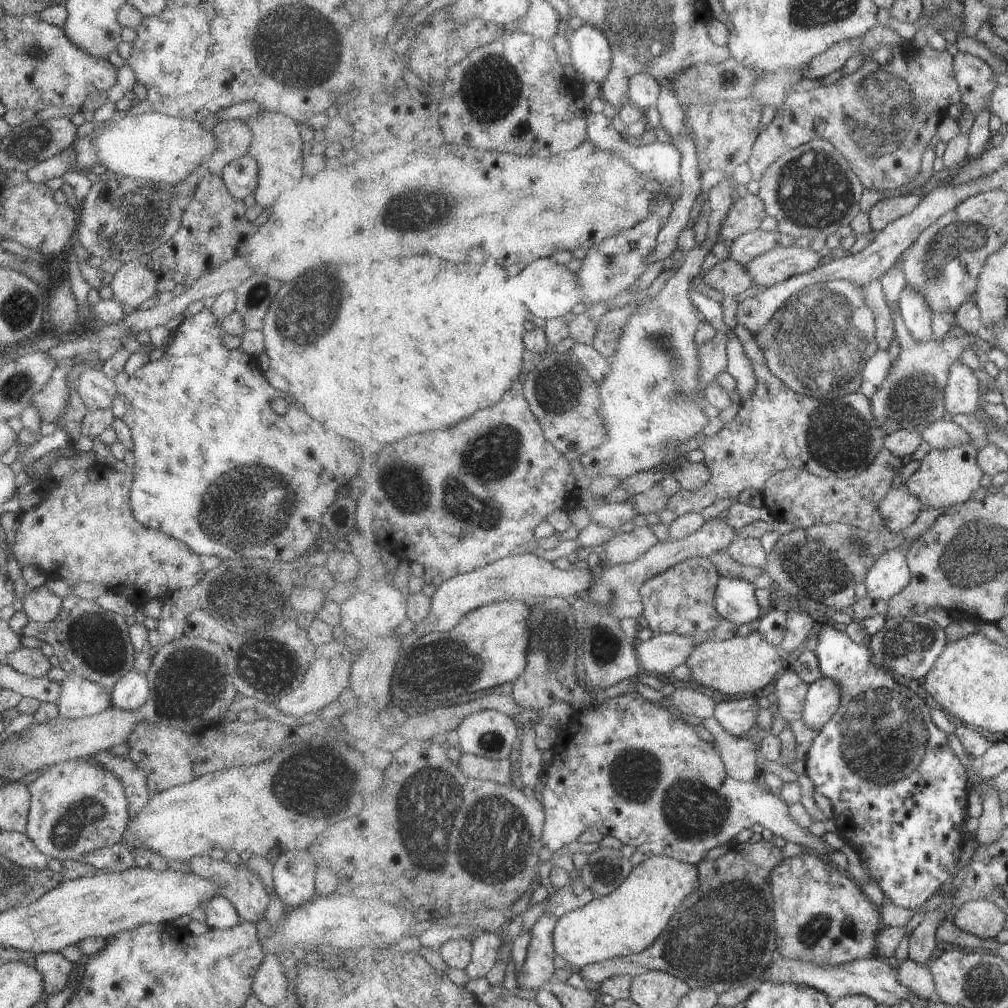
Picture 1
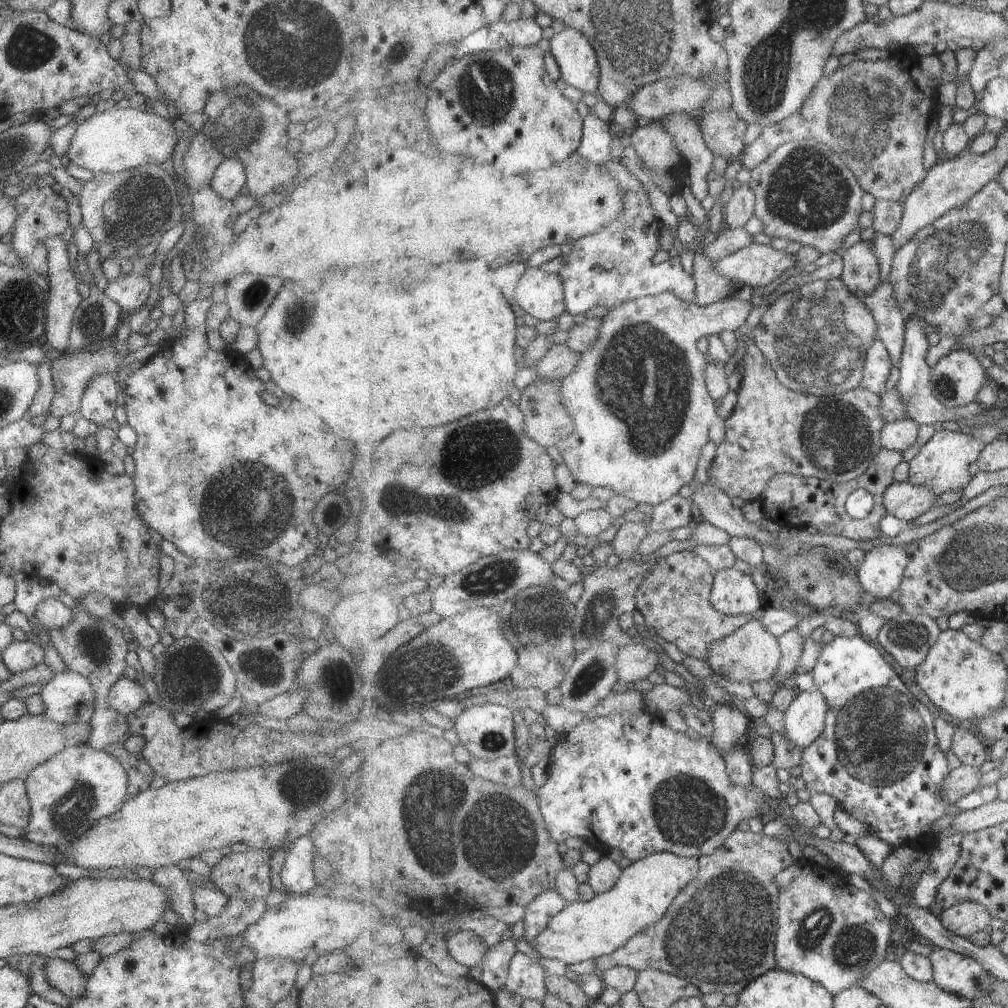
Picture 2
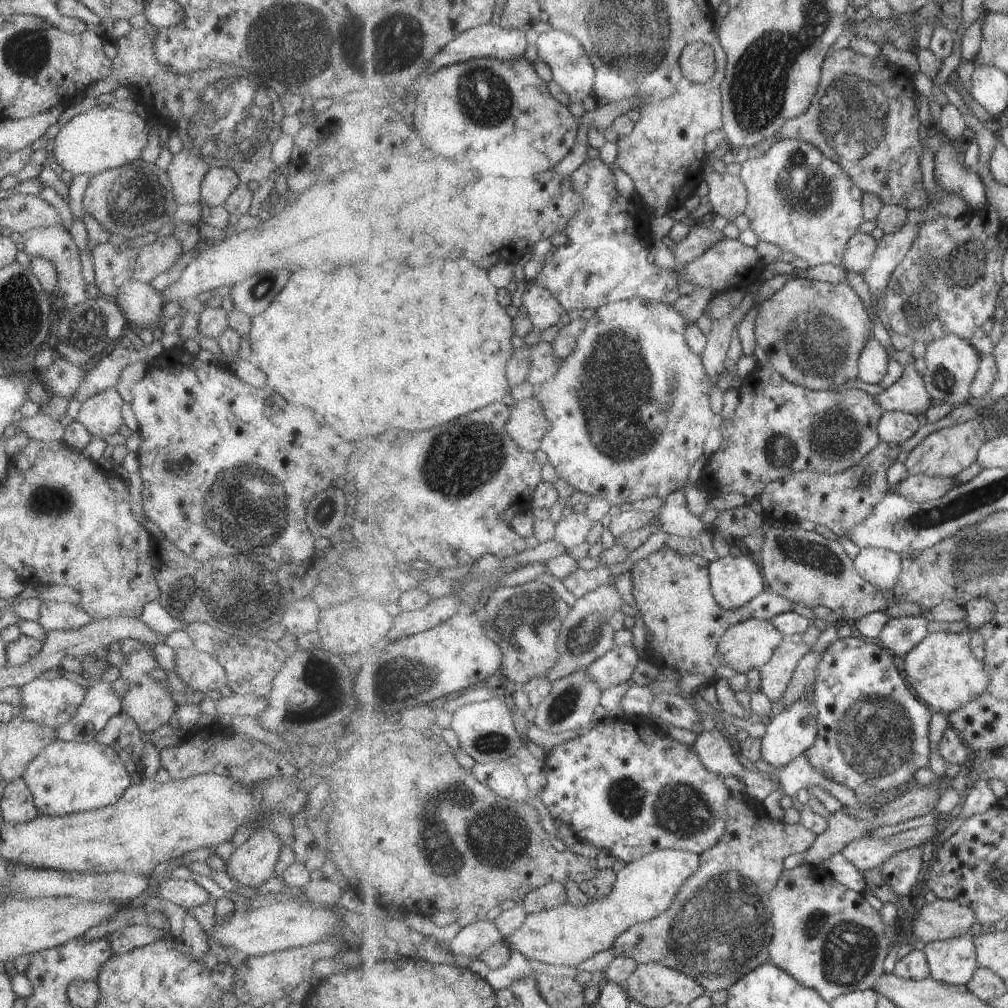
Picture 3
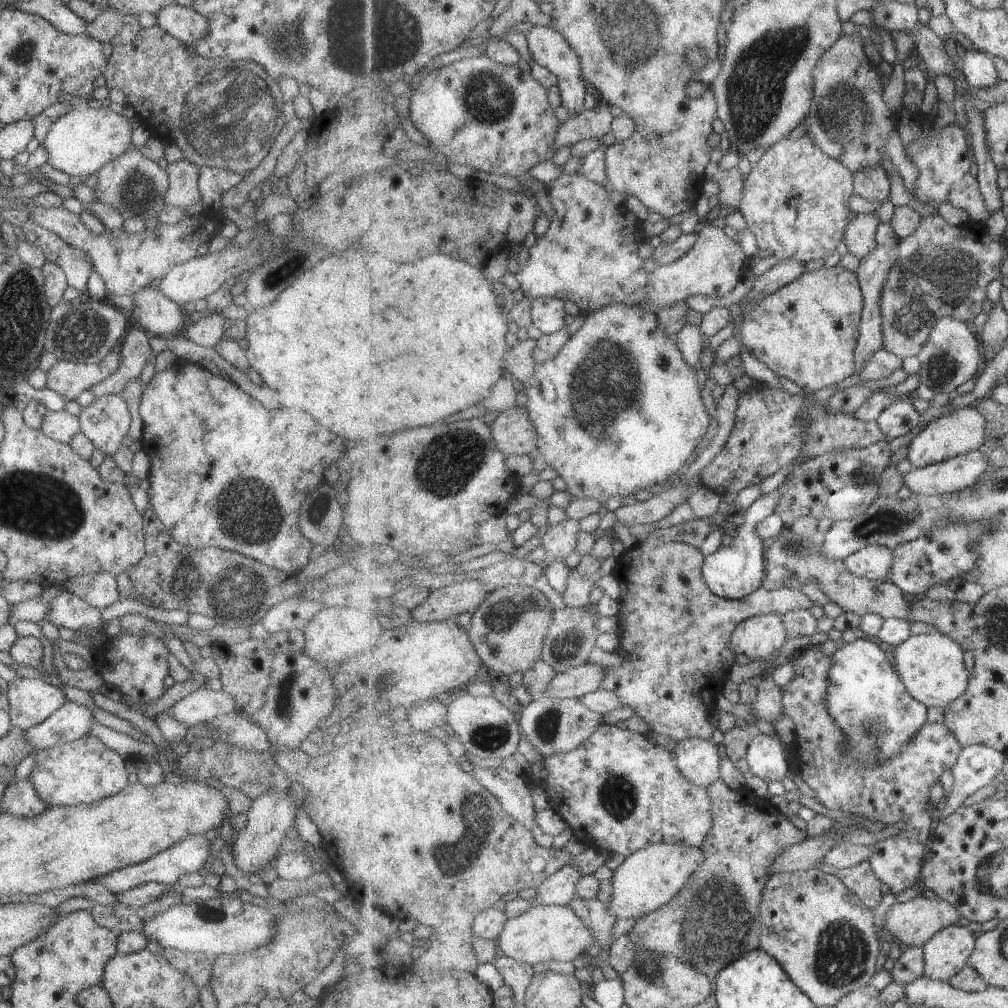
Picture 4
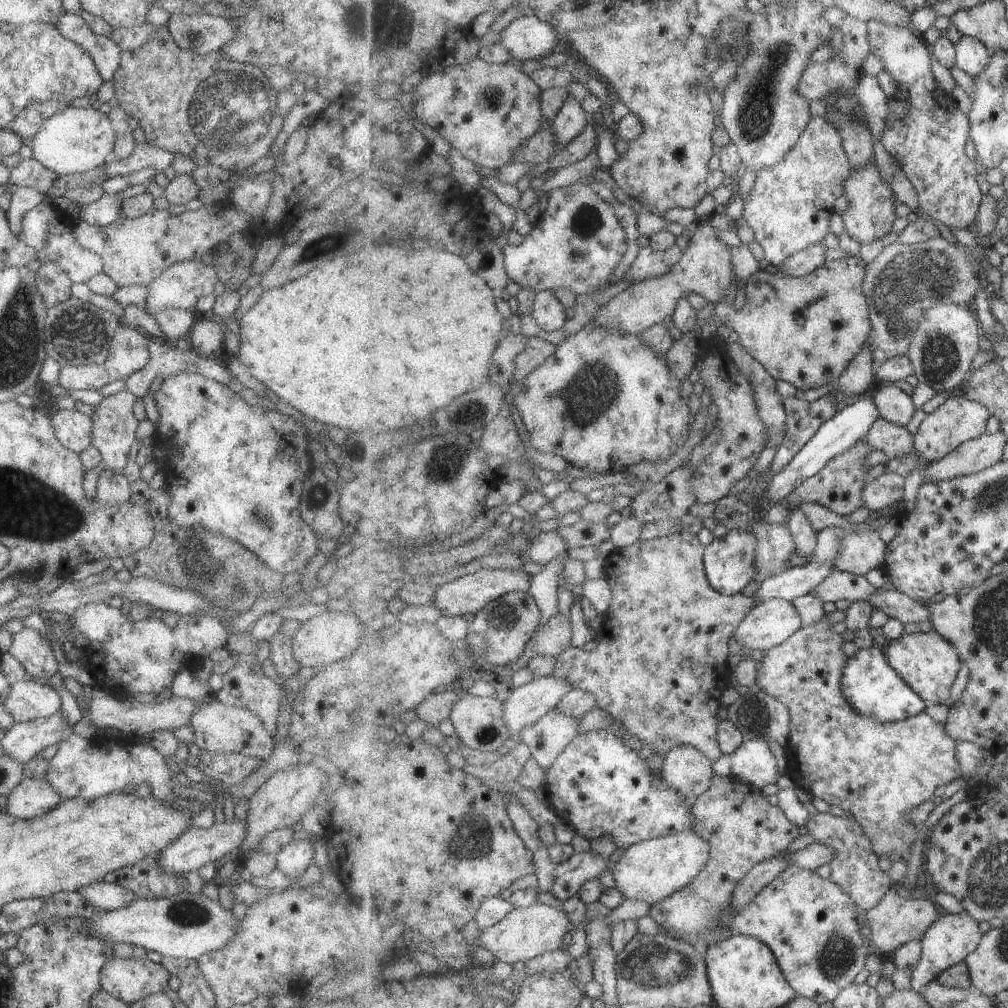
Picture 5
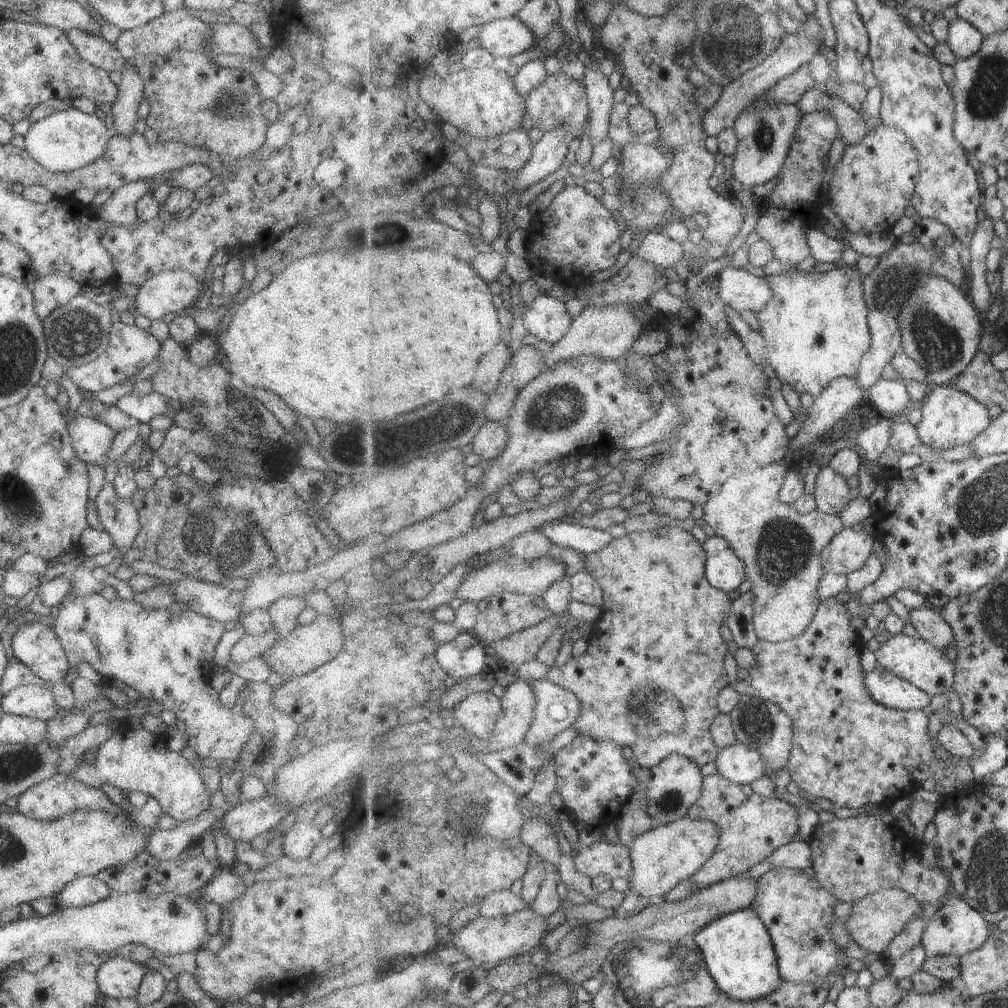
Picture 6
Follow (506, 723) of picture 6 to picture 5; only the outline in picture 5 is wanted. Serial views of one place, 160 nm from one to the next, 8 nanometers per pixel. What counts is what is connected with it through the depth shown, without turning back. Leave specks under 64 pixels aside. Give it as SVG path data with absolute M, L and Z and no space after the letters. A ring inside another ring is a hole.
M555 675L532 680L513 689L503 702L511 740L519 743L522 730L556 709L573 689L569 679Z

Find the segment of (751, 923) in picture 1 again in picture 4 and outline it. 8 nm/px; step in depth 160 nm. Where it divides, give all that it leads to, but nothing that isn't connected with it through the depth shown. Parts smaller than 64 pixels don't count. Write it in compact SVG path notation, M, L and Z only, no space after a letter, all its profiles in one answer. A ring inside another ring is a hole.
M722 779L709 788L714 810L714 826L702 844L705 862L690 878L686 887L669 904L657 912L636 921L629 932L637 950L653 951L662 955L673 955L693 965L713 982L728 965L733 964L749 951L761 948L763 927L760 920L760 904L764 888L773 875L776 860L793 845L809 838L808 833L792 824L767 799L743 800L741 790L731 790Z

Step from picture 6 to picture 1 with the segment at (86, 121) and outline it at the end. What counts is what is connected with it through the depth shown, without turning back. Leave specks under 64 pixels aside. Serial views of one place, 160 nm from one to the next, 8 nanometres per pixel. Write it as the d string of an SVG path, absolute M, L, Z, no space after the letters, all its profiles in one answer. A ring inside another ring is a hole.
M160 113L126 115L119 121L107 121L106 128L95 134L93 145L97 163L107 171L140 182L163 182L173 186L178 186L195 168L202 166L217 147L216 139L197 122Z

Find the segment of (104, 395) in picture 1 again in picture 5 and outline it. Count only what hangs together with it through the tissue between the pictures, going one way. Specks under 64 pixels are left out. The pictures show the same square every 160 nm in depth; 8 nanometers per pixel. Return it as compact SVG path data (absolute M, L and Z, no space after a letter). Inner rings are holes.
M125 390L115 392L115 394L106 396L94 405L93 412L89 416L92 422L90 444L99 451L101 465L105 469L111 469L116 473L121 472L125 466L128 459L127 452L131 442L133 442L135 429L138 425L133 413L134 400L135 397Z

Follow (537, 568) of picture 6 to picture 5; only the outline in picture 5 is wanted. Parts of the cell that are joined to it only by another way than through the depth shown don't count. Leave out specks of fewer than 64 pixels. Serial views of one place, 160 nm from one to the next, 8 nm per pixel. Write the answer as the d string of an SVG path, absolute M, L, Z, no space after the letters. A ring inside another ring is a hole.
M481 569L473 574L459 577L436 588L434 604L443 617L465 617L476 615L491 601L497 600L512 592L529 593L531 576L523 569L521 571L504 571L499 569Z

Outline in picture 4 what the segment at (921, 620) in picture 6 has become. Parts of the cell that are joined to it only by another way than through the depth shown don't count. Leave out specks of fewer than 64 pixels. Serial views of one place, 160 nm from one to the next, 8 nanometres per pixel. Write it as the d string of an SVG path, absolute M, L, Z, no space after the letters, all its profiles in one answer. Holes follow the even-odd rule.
M787 528L781 537L773 540L765 551L766 579L763 587L778 591L782 588L804 590L804 585L816 579L820 589L831 601L835 602L845 613L865 615L878 614L884 619L907 619L909 609L905 594L892 580L872 581L867 577L857 576L851 572L844 560L828 559L824 553L823 542L816 544L813 538L807 535L795 534Z

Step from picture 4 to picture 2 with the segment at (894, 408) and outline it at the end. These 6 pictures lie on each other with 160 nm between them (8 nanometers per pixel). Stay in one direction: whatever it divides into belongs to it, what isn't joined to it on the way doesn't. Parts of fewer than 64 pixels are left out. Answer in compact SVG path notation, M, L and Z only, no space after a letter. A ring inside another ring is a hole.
M913 419L885 423L882 446L890 451L905 452L919 440L919 425Z

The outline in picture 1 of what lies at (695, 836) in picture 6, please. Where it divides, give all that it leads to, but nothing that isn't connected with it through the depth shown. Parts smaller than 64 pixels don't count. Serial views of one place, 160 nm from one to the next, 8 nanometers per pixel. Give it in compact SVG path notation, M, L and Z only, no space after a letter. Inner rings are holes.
M663 856L647 859L612 894L561 916L554 931L555 954L580 971L588 965L643 953L670 926L684 900L699 890L697 865Z

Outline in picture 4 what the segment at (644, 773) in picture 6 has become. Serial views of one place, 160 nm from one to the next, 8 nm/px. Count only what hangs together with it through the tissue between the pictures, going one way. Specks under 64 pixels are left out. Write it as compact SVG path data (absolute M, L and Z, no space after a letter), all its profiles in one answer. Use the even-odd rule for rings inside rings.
M685 739L673 752L683 776L696 785L710 787L721 778L721 759L725 754L719 739Z

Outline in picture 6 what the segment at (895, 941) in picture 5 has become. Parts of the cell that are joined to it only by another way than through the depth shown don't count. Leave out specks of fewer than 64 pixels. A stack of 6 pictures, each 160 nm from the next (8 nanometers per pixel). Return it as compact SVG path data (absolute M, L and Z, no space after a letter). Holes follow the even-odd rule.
M885 889L873 893L852 905L852 911L845 923L845 930L856 944L869 953L884 959L890 944L915 919L923 914L923 905L910 894L901 889Z

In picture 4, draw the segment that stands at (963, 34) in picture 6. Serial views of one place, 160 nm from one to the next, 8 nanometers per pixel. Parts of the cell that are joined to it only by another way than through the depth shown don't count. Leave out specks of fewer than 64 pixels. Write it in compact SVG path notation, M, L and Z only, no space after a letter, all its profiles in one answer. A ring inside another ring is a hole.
M983 51L965 53L962 58L962 73L973 89L990 89L1000 81L993 60Z

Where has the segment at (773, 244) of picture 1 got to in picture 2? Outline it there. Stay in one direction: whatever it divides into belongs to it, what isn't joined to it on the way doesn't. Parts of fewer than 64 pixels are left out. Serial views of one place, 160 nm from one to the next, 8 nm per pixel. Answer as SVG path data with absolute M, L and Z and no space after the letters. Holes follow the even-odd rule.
M724 226L710 245L704 244L704 253L716 263L753 243L753 235L749 234L745 227L731 229L729 226Z

